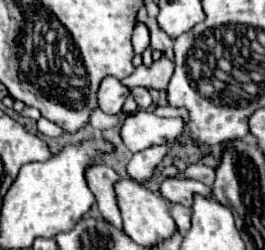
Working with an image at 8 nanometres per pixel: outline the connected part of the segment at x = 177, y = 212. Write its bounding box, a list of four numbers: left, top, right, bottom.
[171,205,191,233]

